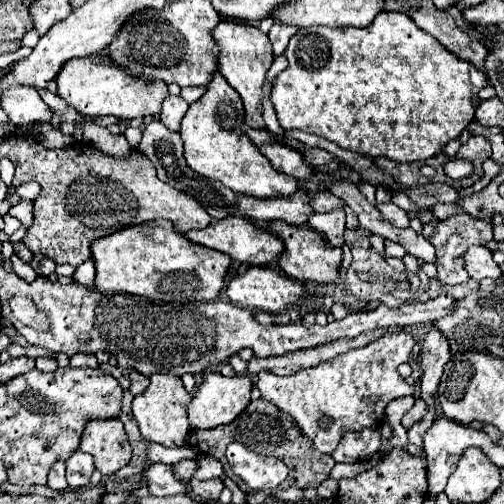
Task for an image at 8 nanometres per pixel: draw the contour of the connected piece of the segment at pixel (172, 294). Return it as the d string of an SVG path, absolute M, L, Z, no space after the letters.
M147 221L135 227L121 229L113 235L101 237L91 243L93 263L97 269L95 287L101 293L129 293L157 301L213 301L225 285L225 273L231 259L215 249L191 243L185 235L179 235L169 221Z

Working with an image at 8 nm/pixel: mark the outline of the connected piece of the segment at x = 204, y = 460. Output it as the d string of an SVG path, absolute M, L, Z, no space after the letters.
M197 455L197 471L193 475L193 479L211 479L211 477L223 477L225 471L223 471L223 465L219 461L215 461L213 457L207 457L207 455Z

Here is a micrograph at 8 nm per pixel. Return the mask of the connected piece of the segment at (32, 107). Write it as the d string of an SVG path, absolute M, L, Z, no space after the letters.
M15 85L1 93L1 107L15 127L25 127L35 121L49 121L49 107L43 103L35 87Z

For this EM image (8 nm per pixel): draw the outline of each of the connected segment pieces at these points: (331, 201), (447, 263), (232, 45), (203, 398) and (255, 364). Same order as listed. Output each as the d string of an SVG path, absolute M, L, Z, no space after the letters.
M317 191L317 193L307 193L309 205L313 211L331 211L335 207L343 207L343 201L329 191Z
M457 213L445 221L433 221L423 225L423 237L429 239L435 249L437 249L437 279L443 285L457 285L457 283L467 283L469 275L465 269L465 251L471 245L487 245L493 241L493 225L485 219L475 219L469 213Z
M223 19L213 31L211 31L215 43L219 45L219 73L227 79L227 83L241 95L245 105L245 123L253 129L265 129L263 117L261 117L261 99L263 99L263 81L265 73L273 63L273 51L269 37L261 33L257 27L237 21Z
M219 373L205 375L205 379L197 385L197 391L187 405L187 417L189 417L191 427L193 429L213 429L213 427L233 421L249 405L251 387L253 383L245 375L235 375L235 377L223 377Z
M379 329L379 331L371 331L367 335L357 335L355 339L337 339L335 343L325 343L325 345L319 345L319 347L313 347L307 351L293 351L293 353L287 353L281 357L273 357L273 355L271 357L253 357L247 363L247 373L251 377L255 377L261 371L271 371L277 375L291 375L291 373L305 369L305 367L311 367L319 361L333 359L339 353L345 353L349 349L363 347L371 341L379 339L381 335L385 335L385 331L387 329Z

